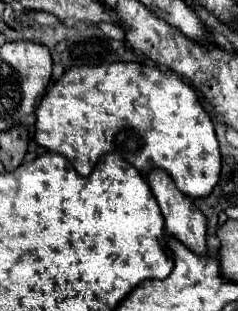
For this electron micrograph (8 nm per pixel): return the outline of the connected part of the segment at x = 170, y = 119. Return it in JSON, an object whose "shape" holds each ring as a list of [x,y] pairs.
{"shape":[[[112,62],[112,64],[98,64],[98,66],[72,66],[72,68],[68,68],[56,82],[52,82],[46,88],[42,100],[40,100],[38,108],[36,108],[36,134],[34,134],[34,140],[40,146],[48,148],[50,152],[64,154],[74,164],[74,168],[78,170],[78,174],[82,174],[82,176],[88,176],[92,172],[92,168],[96,166],[96,162],[98,162],[98,158],[102,154],[116,152],[116,154],[124,156],[142,174],[146,174],[152,168],[166,170],[174,178],[178,190],[184,192],[186,196],[192,196],[192,198],[208,196],[212,192],[212,188],[216,186],[218,178],[220,178],[220,150],[218,150],[218,140],[216,140],[216,134],[214,134],[214,126],[212,126],[210,116],[206,114],[206,110],[198,102],[198,96],[196,96],[194,88],[186,80],[182,80],[174,72],[164,72],[158,66],[146,66],[146,64],[138,64],[138,62]]]}

